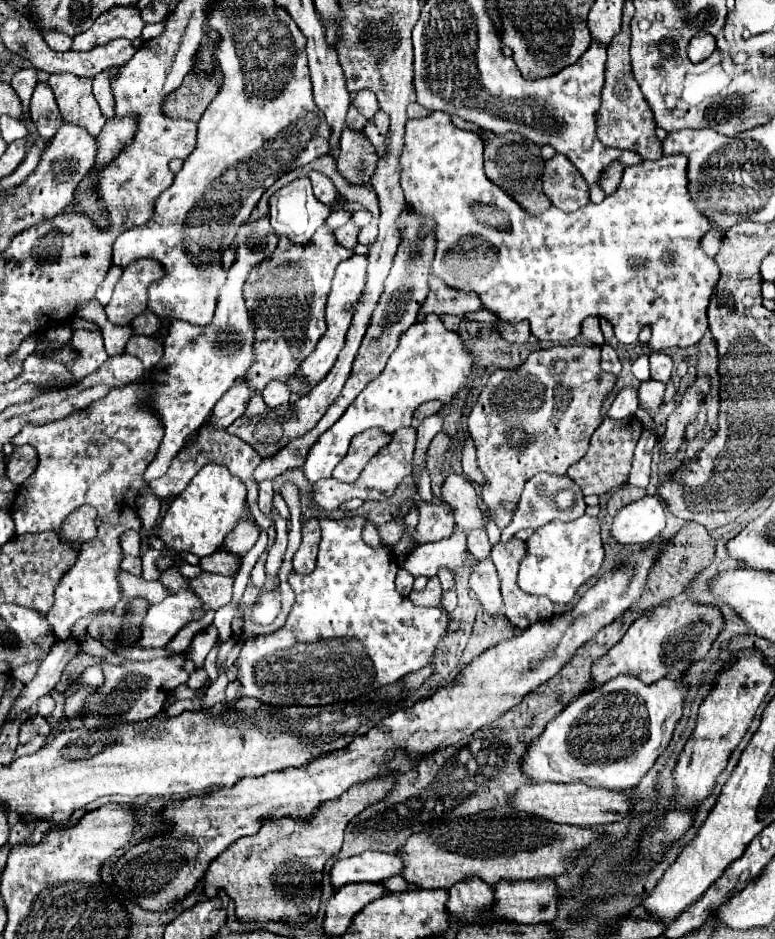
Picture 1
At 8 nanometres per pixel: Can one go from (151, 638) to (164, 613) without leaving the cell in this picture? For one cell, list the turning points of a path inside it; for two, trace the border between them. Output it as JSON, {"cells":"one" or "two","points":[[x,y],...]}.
{"cells":"one","points":[[159,627]]}

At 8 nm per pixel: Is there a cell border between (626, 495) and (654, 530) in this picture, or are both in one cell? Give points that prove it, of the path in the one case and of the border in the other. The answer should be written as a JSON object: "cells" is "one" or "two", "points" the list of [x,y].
{"cells":"two","points":[[614,517],[621,508],[636,502],[646,495]]}

